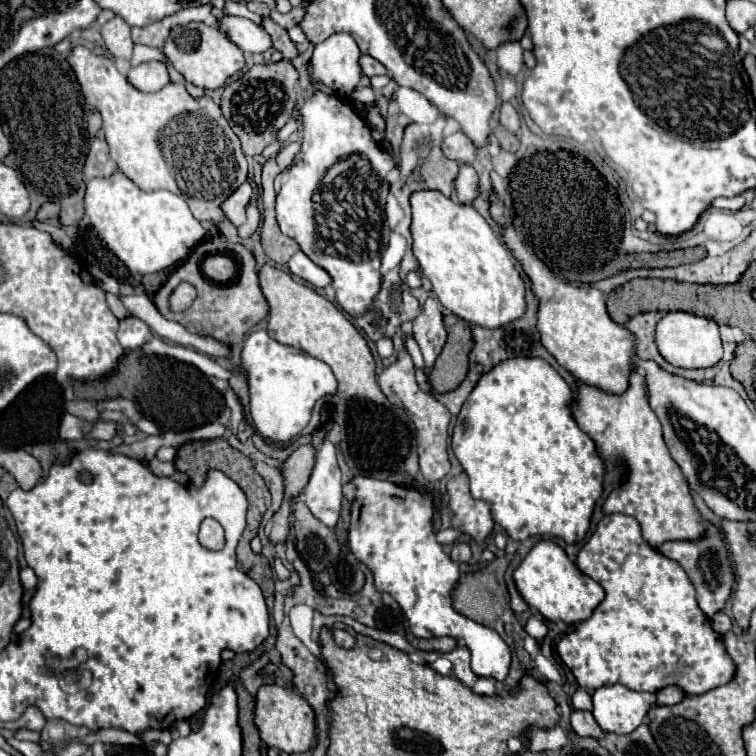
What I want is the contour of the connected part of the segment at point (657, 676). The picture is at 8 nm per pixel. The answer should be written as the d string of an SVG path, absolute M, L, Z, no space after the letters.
M622 513L606 515L598 523L590 541L580 549L576 567L606 591L604 601L594 609L594 613L586 621L578 623L572 633L564 635L556 647L560 659L574 673L582 689L594 691L602 685L622 683L634 691L656 693L674 685L680 687L684 695L702 695L734 677L736 665L724 647L722 635L712 631L710 619L700 611L696 591L688 575L676 561L660 555L658 549L646 543L640 523L634 517Z

